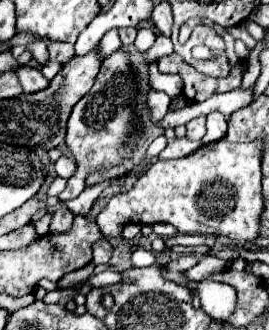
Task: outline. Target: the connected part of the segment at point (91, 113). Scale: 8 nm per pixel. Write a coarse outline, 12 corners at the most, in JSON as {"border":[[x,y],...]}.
{"border":[[127,53],[101,63],[73,107],[65,143],[77,161],[61,201],[79,197],[91,171],[127,157],[141,137]]}

